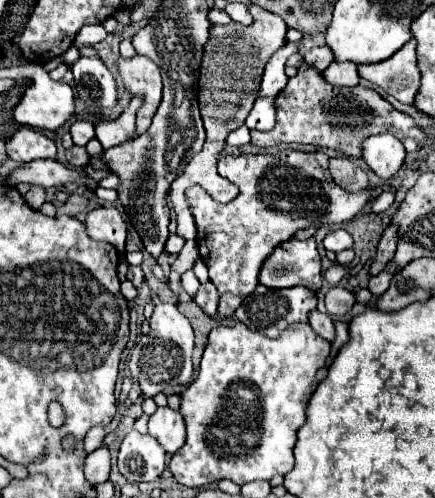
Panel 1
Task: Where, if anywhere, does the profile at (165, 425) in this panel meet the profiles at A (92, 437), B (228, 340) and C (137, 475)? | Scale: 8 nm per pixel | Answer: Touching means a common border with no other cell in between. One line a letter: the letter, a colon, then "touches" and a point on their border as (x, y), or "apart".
A: apart
B: touches (185, 429)
C: touches (159, 442)

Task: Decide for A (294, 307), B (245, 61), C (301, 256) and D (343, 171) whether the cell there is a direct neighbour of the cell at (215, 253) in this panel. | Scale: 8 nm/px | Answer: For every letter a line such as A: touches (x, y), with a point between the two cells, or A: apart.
A: touches (243, 299)
B: touches (209, 195)
C: touches (270, 255)
D: touches (338, 183)

